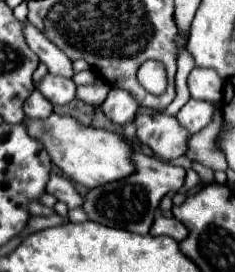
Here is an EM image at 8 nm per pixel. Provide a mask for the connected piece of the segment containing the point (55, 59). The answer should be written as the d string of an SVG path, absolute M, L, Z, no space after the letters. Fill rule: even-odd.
M29 21L23 27L23 37L27 41L27 45L37 53L37 57L49 67L49 73L57 73L63 77L73 77L73 69L71 69L71 61L69 57L65 57L65 53L61 53L61 49L57 49L37 27L33 27Z

